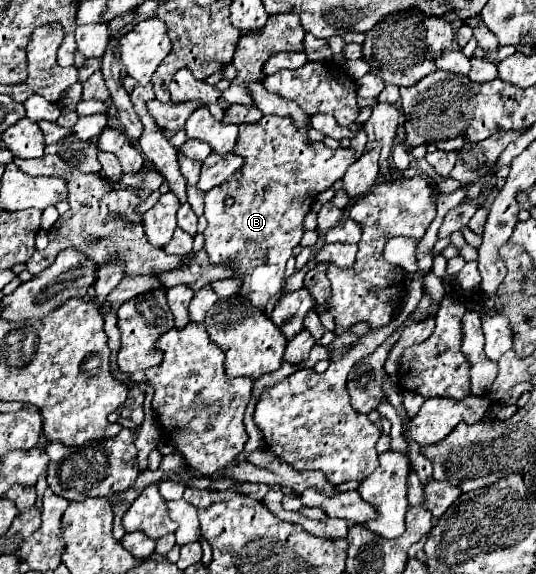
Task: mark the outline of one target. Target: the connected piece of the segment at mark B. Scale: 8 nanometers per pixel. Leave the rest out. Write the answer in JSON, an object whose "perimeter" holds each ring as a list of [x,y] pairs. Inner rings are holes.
{"perimeter":[[[263,115],[255,125],[249,125],[249,123],[239,125],[237,147],[233,153],[245,159],[245,167],[241,167],[241,171],[233,179],[207,191],[205,195],[207,229],[203,231],[203,237],[205,237],[203,249],[209,255],[211,263],[231,267],[237,273],[235,279],[243,281],[239,295],[247,297],[253,307],[263,311],[267,301],[283,287],[285,263],[291,257],[293,247],[299,245],[299,239],[303,235],[301,223],[305,213],[309,211],[309,205],[313,203],[317,193],[329,189],[333,181],[345,175],[347,167],[355,161],[355,153],[353,149],[343,149],[343,147],[329,149],[323,143],[307,145],[307,131],[295,131],[289,119],[277,119],[271,115]],[[227,195],[233,197],[235,201],[233,205],[223,203]]]}

